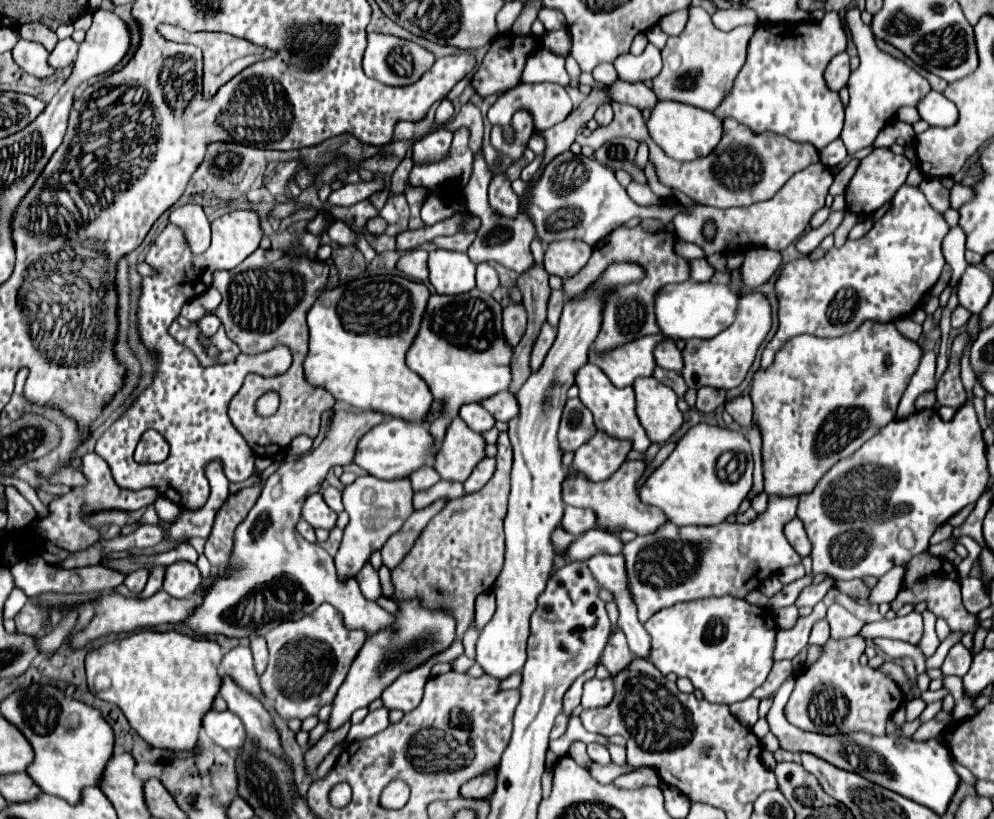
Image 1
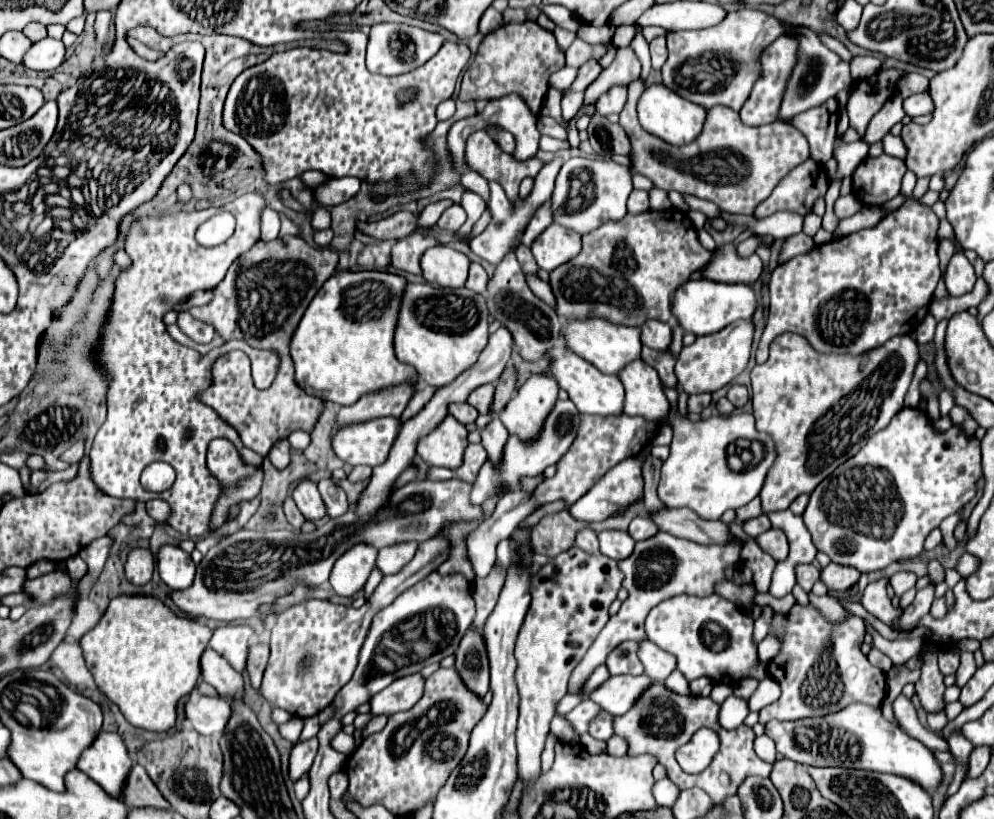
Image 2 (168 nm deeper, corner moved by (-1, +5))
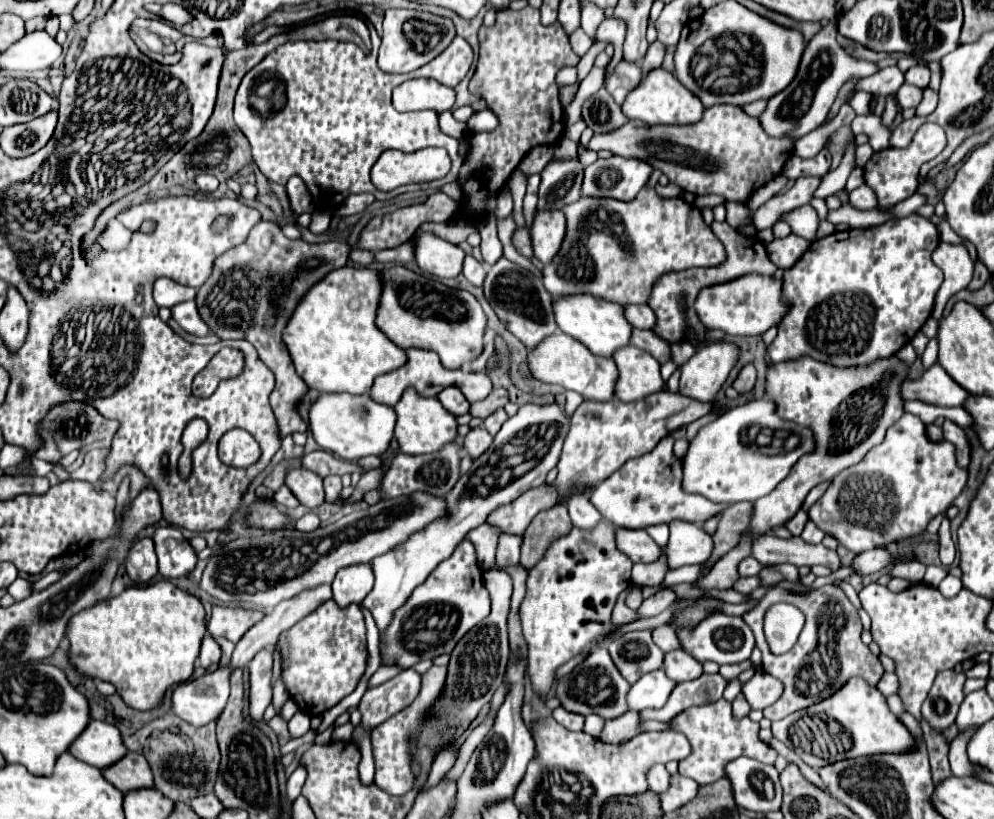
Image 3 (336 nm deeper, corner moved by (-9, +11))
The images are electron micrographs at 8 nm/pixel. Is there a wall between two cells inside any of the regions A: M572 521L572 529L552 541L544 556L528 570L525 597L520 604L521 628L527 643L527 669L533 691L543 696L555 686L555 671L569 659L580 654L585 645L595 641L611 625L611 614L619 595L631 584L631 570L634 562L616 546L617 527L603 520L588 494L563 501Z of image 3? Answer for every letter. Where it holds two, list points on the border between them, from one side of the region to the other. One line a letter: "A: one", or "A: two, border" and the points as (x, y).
A: two, border (602, 520), (591, 528), (572, 526)

